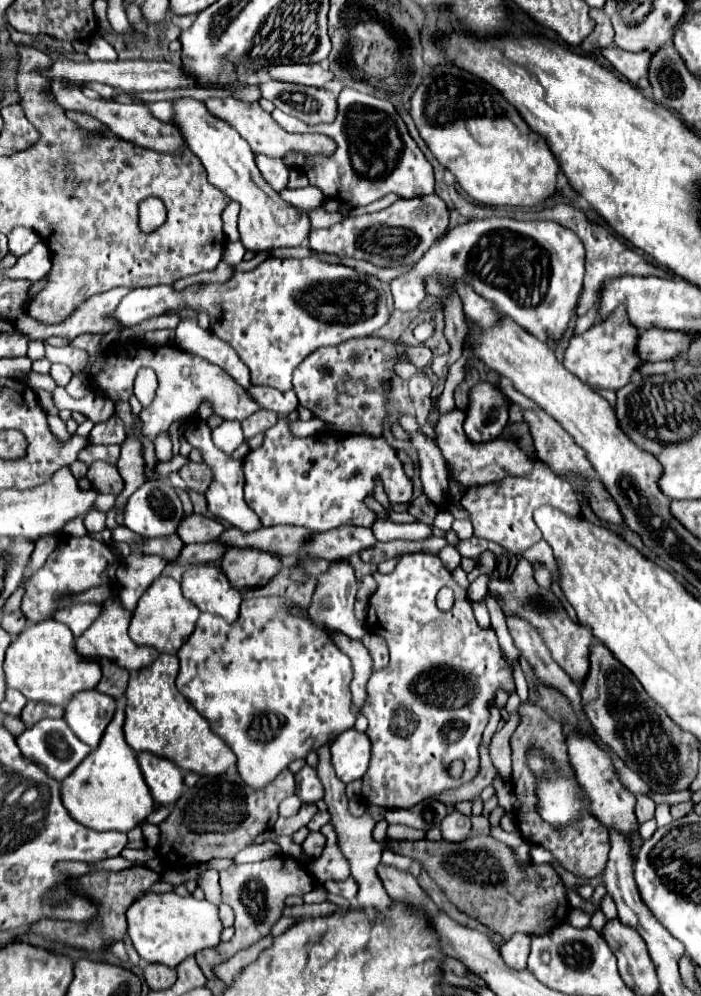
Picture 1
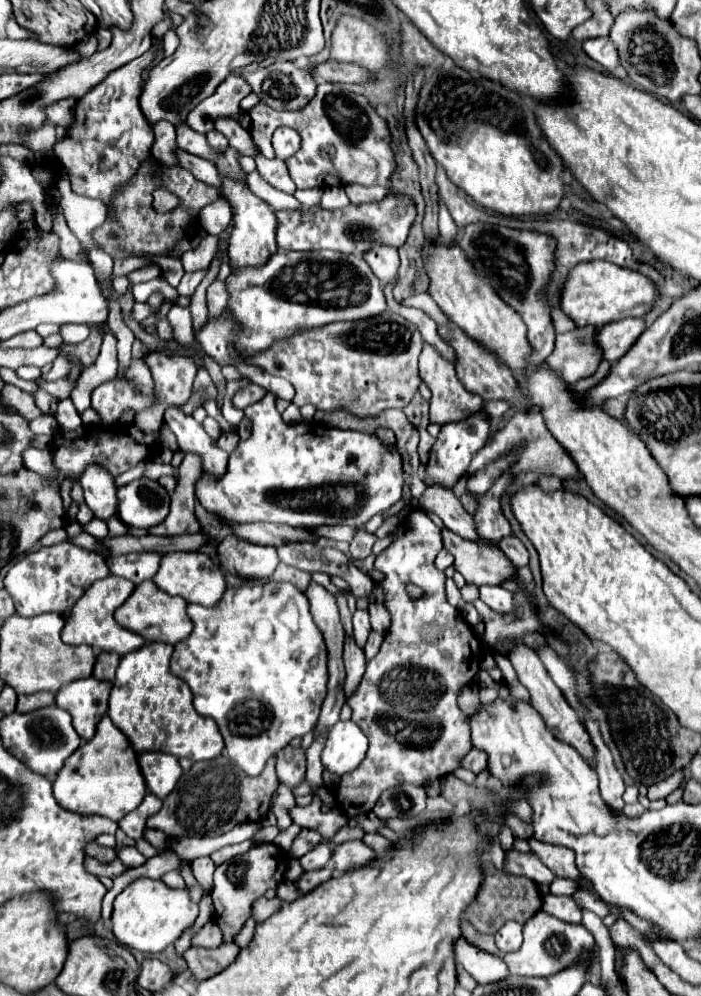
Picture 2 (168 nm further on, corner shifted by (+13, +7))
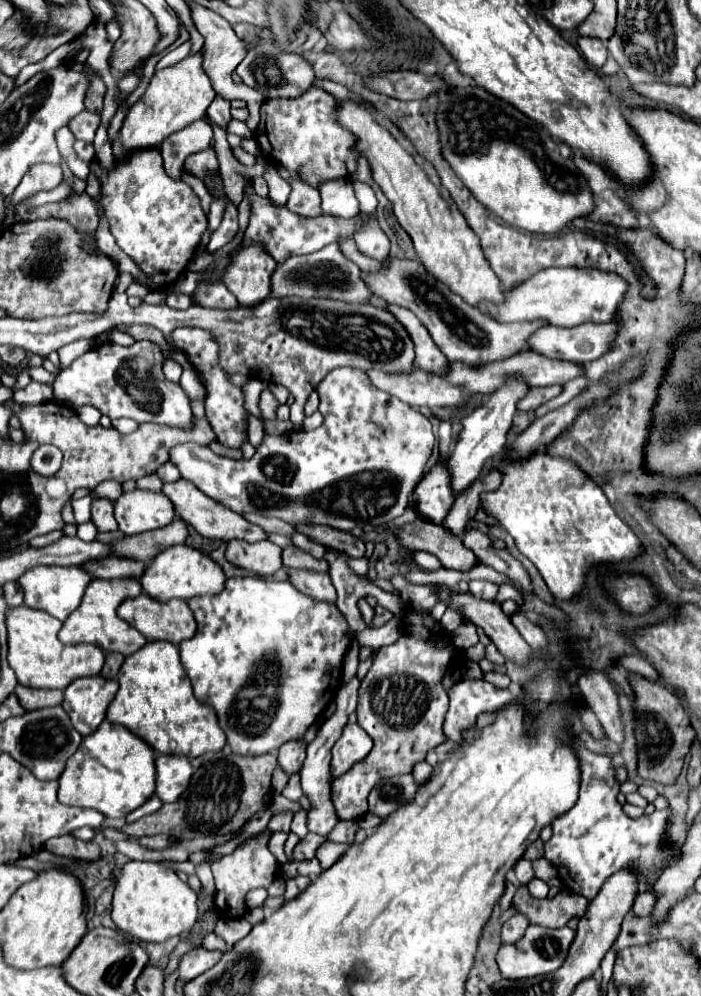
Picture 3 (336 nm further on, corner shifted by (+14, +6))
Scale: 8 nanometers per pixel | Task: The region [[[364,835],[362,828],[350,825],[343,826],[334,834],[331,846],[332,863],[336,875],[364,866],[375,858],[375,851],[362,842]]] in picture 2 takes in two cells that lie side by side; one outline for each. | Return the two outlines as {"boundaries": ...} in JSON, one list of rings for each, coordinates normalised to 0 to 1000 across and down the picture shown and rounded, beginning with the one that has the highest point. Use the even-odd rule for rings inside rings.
{"boundaries":[[[[489,829],[485,831],[485,833],[481,833],[479,837],[476,837],[472,844],[472,849],[479,850],[481,847],[486,847],[499,843],[515,843],[519,841],[519,838],[519,833],[511,829]]],[[[499,843],[474,850],[474,866],[479,879],[519,869],[535,861],[535,854],[516,844]]]]}

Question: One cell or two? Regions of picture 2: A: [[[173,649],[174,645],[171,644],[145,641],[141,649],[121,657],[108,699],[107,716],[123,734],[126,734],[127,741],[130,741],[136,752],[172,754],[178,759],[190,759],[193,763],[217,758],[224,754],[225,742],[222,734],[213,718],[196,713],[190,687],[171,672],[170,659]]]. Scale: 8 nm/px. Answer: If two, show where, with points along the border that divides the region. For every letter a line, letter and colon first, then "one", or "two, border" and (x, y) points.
A: one

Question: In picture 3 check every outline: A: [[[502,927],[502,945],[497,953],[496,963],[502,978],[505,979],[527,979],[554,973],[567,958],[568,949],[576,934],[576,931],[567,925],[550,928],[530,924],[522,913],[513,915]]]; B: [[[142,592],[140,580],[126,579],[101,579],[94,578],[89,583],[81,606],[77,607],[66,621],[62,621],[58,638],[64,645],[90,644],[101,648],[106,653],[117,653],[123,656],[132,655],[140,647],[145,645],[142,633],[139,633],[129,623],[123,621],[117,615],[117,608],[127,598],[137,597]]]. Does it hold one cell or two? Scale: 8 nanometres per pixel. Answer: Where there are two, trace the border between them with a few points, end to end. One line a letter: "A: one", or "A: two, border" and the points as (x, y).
A: two, border (529, 923), (522, 936), (515, 942), (502, 943)
B: one

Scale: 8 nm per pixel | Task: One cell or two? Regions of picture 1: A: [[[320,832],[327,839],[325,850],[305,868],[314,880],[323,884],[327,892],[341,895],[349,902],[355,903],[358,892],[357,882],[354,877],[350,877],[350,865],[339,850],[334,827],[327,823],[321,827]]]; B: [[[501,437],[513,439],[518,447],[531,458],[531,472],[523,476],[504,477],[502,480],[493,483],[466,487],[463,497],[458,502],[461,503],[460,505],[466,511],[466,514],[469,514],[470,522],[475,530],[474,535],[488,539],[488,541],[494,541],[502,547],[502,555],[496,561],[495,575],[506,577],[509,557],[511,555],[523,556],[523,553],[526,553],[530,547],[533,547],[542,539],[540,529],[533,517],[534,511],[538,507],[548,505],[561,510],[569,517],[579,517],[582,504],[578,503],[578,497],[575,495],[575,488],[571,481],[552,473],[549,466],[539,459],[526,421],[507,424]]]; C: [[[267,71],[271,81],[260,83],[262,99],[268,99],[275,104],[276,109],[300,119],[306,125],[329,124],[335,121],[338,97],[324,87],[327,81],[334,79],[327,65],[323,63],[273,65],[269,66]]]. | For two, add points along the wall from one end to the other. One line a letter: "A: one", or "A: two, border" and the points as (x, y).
A: two, border (349, 876), (342, 880), (329, 879), (323, 885)
B: one
C: two, border (271, 80), (278, 79), (323, 87)

